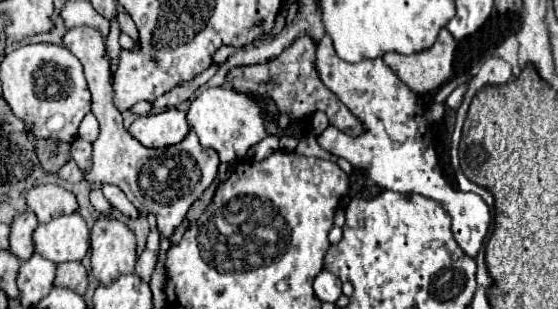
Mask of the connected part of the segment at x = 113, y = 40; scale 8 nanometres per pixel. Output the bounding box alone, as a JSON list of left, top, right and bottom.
[107,18,122,80]

